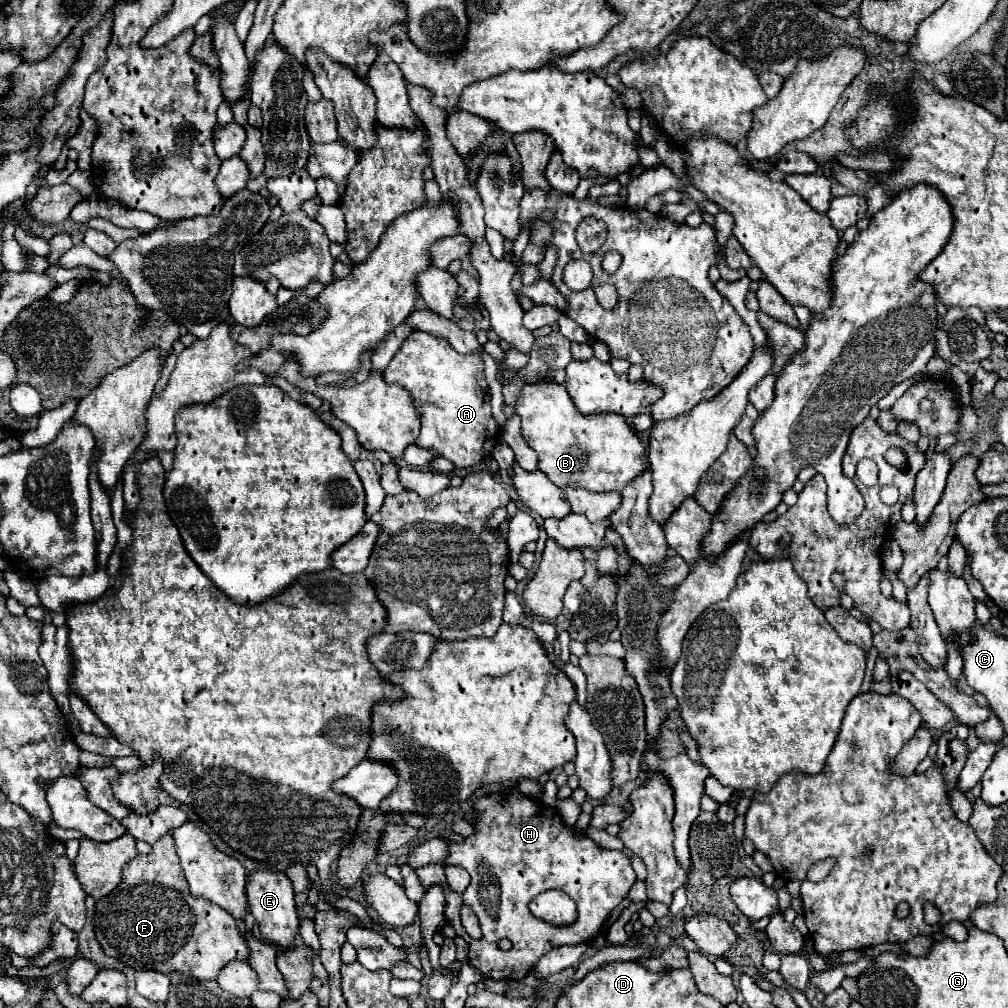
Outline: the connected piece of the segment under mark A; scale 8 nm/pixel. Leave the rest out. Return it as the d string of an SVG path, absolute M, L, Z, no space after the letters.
M413 331L383 371L383 377L387 383L405 387L413 395L415 405L419 405L419 447L439 451L459 469L473 467L481 463L487 453L493 453L499 427L491 415L483 361L477 353L461 355L447 343L447 339L423 331Z

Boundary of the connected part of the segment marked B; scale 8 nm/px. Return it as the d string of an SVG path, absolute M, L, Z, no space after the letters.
M547 379L525 383L515 401L515 413L521 417L523 439L537 453L539 471L561 489L623 491L631 479L647 469L645 447L623 417L617 413L583 417L559 383Z

